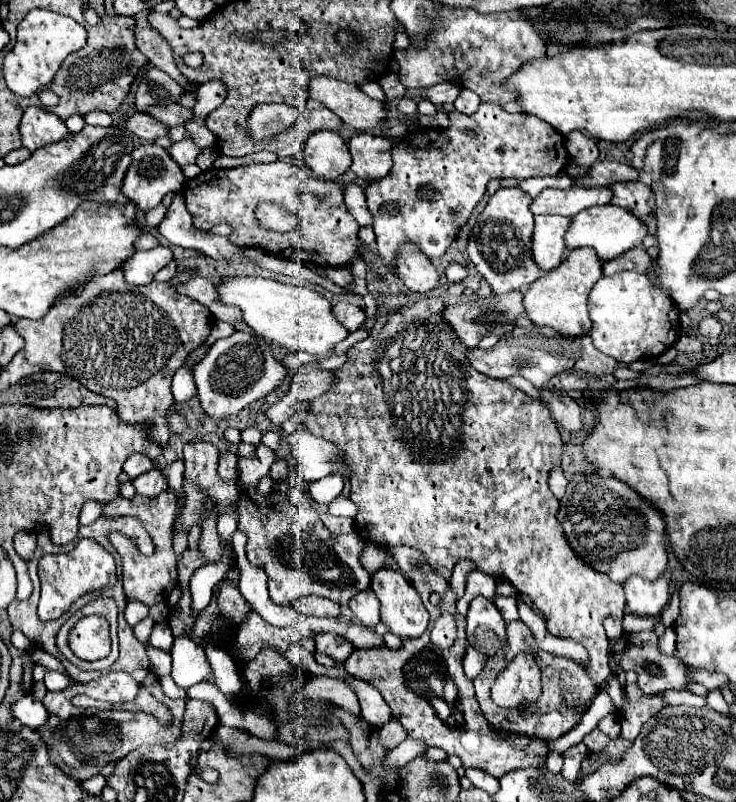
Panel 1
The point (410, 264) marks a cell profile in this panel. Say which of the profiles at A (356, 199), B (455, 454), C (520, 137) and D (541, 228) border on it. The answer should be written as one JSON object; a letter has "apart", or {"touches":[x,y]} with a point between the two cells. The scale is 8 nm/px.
{"A":"apart","B":{"touches":[424,294]},"C":{"touches":[415,246]},"D":"apart"}

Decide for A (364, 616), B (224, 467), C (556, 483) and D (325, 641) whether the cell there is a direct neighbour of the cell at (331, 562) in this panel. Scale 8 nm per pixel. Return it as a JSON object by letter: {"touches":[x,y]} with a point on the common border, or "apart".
{"A":{"touches":[356,594]},"B":{"touches":[217,472]},"C":"apart","D":"apart"}

